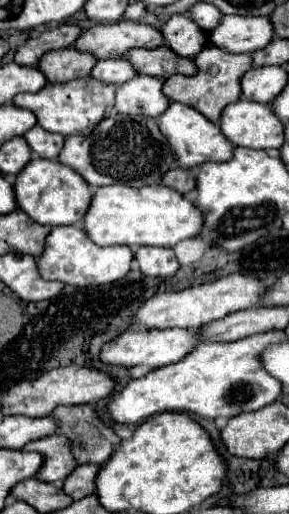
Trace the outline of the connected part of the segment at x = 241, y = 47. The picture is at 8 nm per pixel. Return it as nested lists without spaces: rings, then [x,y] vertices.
[[[221,17],[221,23],[209,31],[209,41],[229,53],[253,53],[263,49],[273,37],[267,17]]]

